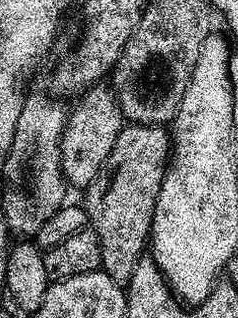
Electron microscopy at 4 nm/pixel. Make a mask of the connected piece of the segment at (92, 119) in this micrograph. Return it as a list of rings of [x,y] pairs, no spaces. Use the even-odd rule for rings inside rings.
[[[99,83],[88,88],[87,93],[72,108],[63,135],[63,172],[68,186],[86,187],[98,177],[107,161],[107,156],[113,151],[113,143],[123,130],[125,118],[119,109],[119,100],[106,84]]]

